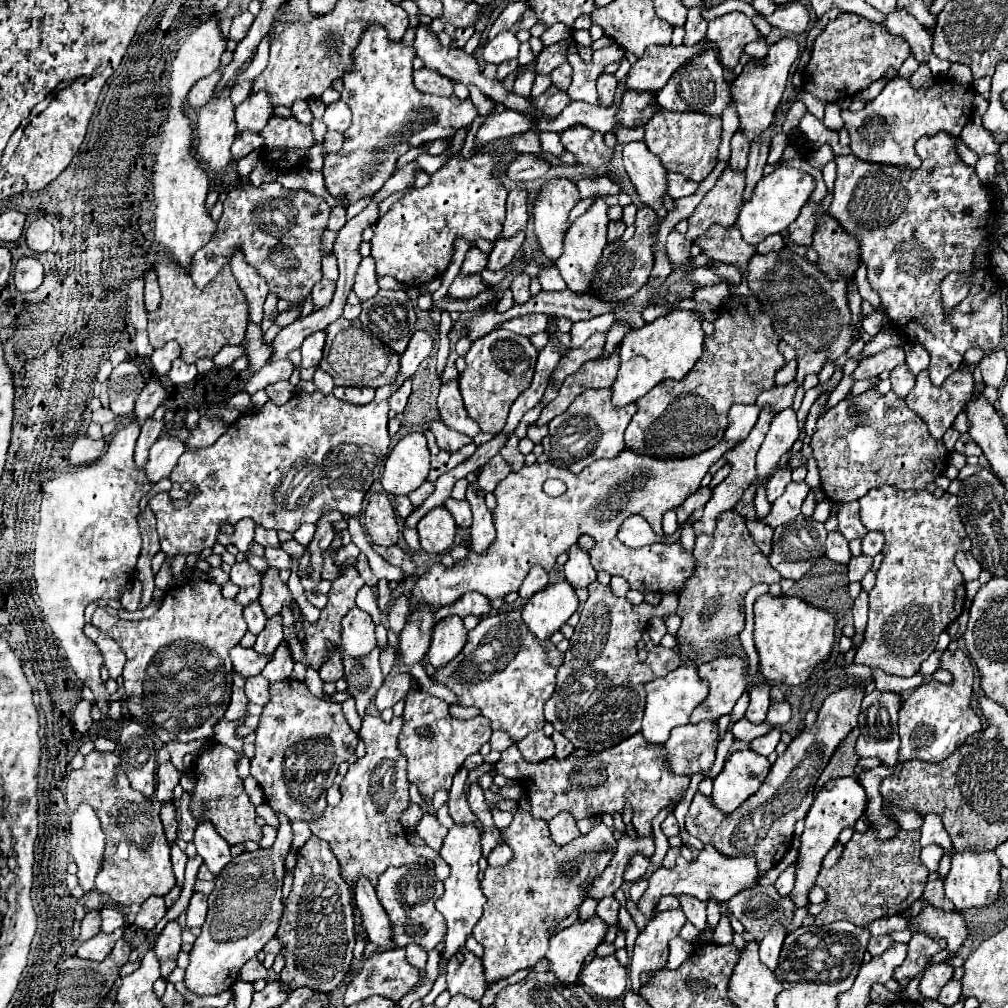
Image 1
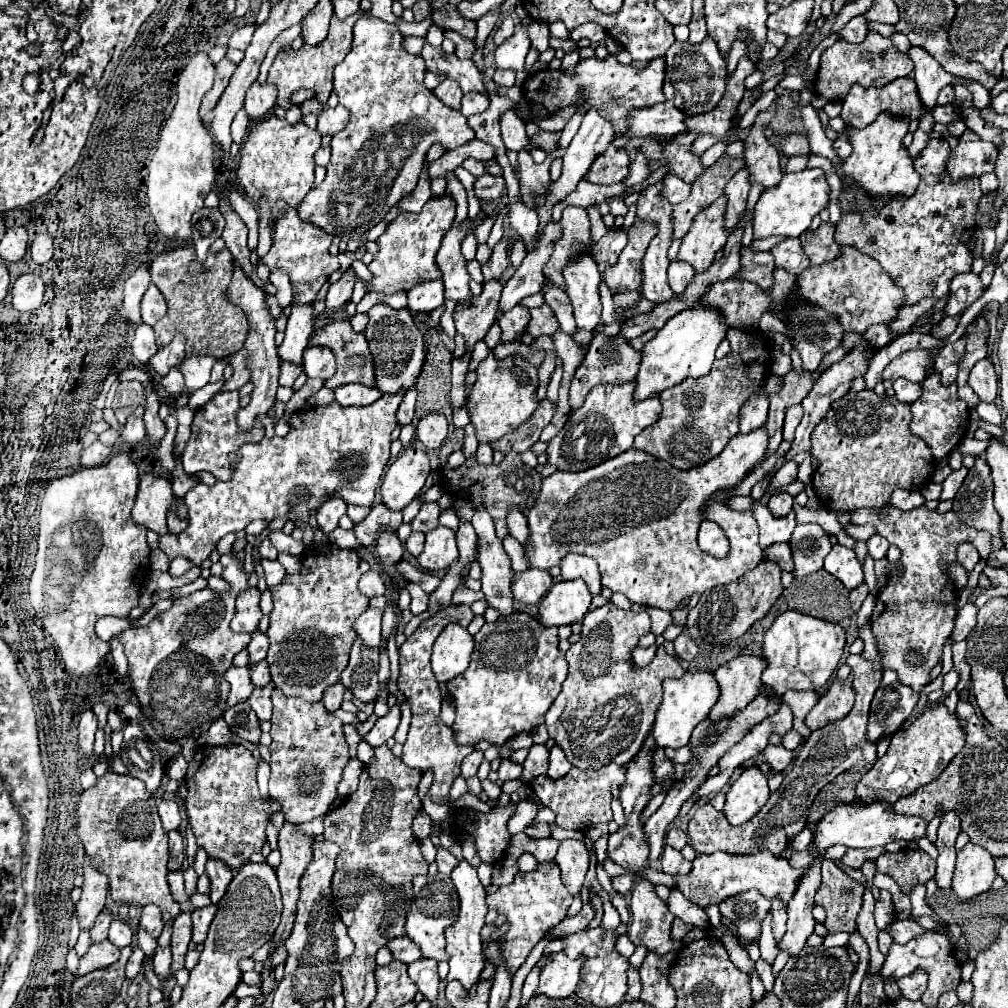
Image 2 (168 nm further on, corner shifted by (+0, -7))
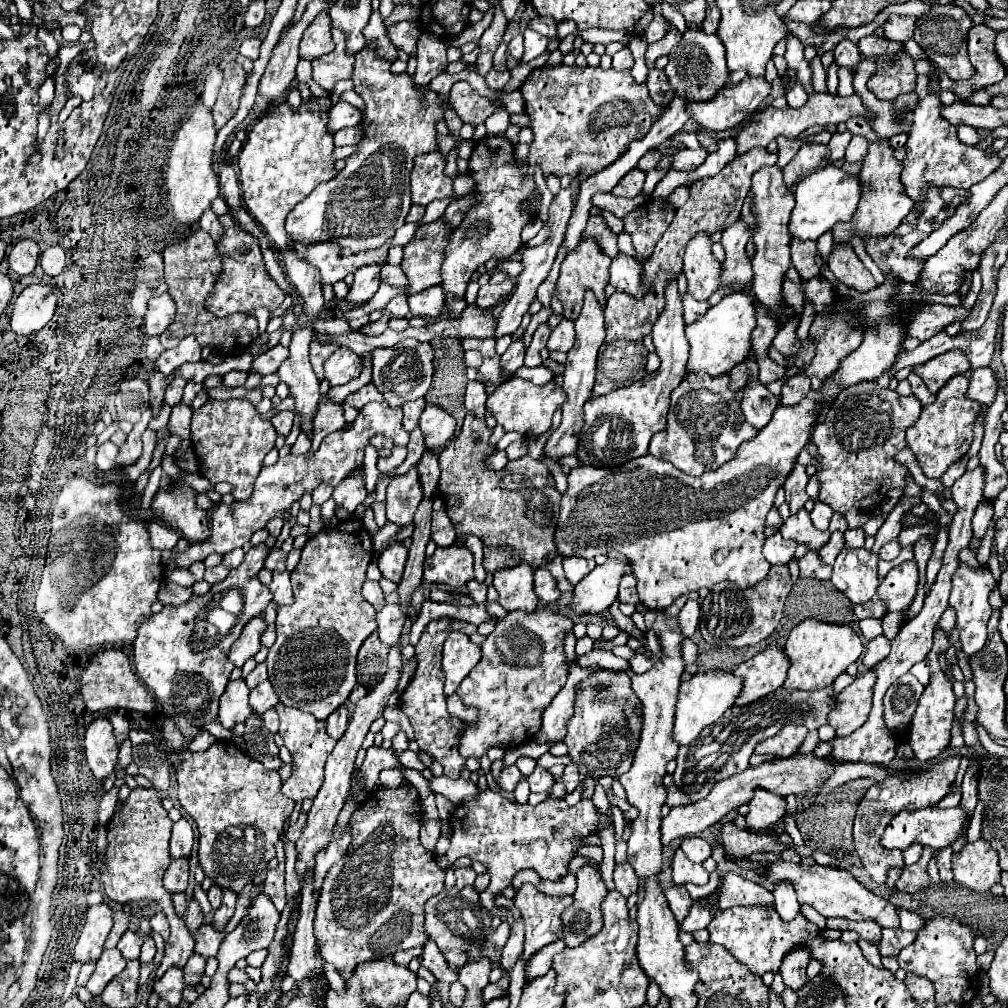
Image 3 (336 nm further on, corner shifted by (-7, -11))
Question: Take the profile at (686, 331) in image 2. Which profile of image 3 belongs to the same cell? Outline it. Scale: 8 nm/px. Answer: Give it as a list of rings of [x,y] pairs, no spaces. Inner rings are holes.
[[[734,292],[724,296],[712,306],[700,320],[686,326],[686,338],[690,342],[690,372],[706,372],[710,376],[728,374],[736,364],[744,362],[752,348],[752,330],[756,326],[756,302],[752,294]]]

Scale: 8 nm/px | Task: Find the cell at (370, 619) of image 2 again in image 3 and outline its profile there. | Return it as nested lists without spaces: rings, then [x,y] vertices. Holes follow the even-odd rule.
[[[386,604],[386,606],[376,614],[380,640],[386,642],[388,646],[394,646],[394,644],[400,640],[402,626],[404,626],[406,618],[408,618],[408,616],[402,614],[402,610],[400,610],[398,604]]]

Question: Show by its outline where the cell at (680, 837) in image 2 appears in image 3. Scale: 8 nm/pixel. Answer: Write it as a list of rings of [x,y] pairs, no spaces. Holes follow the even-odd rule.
[[[692,836],[692,838],[682,840],[682,846],[680,846],[680,848],[684,850],[684,854],[686,854],[692,862],[698,862],[698,864],[702,864],[702,862],[712,854],[712,846],[710,846],[706,840],[698,838],[698,836]]]

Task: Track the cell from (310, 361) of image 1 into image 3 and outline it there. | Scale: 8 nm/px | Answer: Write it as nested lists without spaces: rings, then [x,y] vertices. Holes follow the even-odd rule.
[[[342,346],[338,348],[326,362],[324,362],[324,374],[326,380],[332,386],[340,386],[350,382],[352,378],[358,378],[362,370],[362,358],[354,354],[350,348]]]

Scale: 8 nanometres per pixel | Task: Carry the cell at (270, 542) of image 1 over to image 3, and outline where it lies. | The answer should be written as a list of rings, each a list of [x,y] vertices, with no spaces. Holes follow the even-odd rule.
[[[274,548],[266,560],[266,570],[284,572],[286,570],[286,552],[280,548]]]

